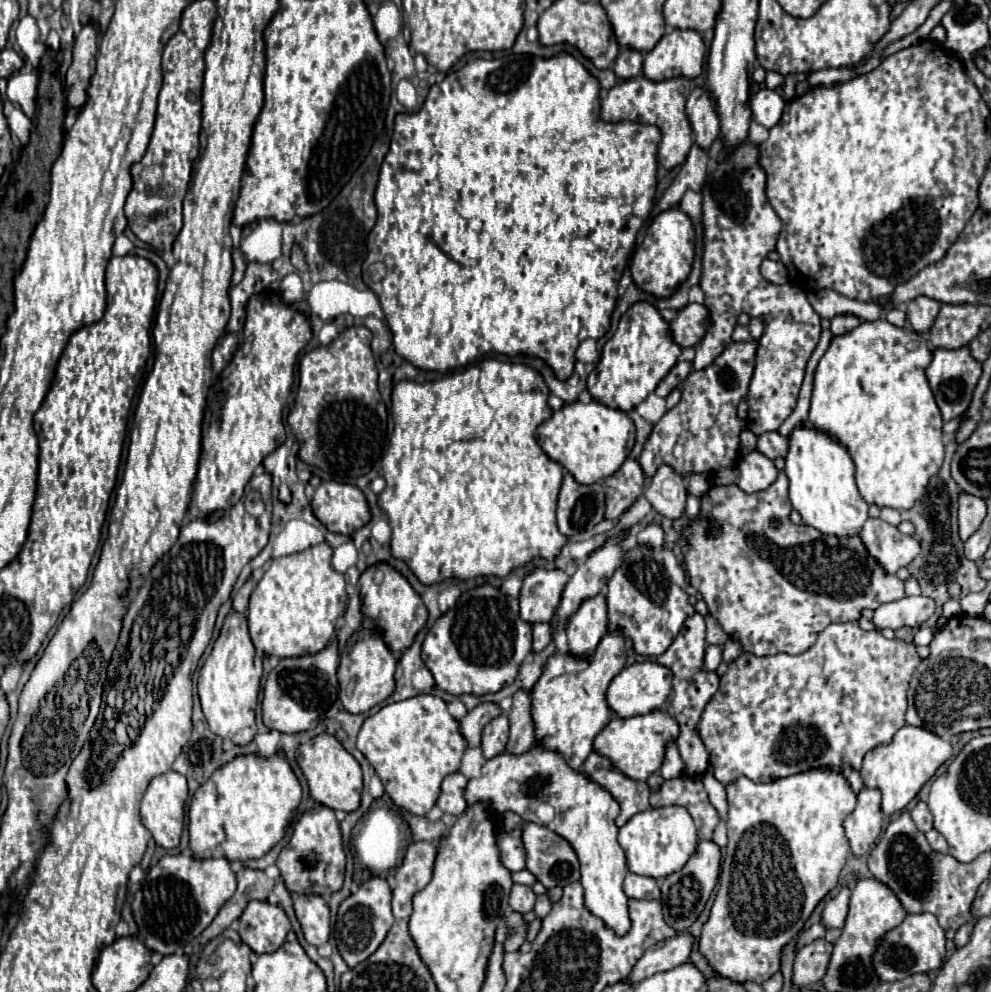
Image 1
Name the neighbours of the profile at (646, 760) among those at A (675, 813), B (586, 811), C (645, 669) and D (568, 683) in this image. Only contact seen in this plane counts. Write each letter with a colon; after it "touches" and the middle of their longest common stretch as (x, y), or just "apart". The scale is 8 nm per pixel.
A: apart
B: apart
C: touches (637, 714)
D: touches (600, 731)

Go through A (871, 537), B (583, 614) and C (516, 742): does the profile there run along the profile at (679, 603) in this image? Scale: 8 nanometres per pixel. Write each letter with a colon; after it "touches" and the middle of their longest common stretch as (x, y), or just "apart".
A: apart
B: touches (607, 610)
C: apart

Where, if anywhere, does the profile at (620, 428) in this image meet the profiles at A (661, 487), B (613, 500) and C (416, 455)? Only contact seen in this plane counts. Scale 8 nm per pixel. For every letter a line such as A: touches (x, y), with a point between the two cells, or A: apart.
A: apart
B: touches (616, 470)
C: touches (542, 448)

